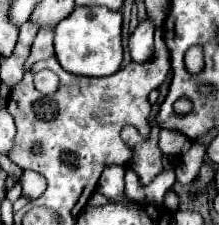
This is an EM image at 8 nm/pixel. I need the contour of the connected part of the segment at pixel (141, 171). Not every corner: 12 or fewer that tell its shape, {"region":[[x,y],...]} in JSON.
{"region":[[152,126],[149,139],[135,127],[121,131],[133,147],[127,166],[142,185],[163,171],[163,153],[157,147],[160,128]]}

